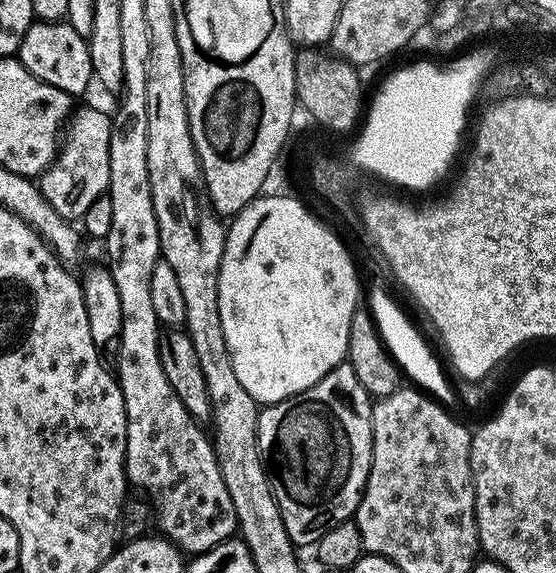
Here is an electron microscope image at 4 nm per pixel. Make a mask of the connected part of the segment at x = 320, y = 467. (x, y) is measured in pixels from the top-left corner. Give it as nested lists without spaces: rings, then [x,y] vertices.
[[[349,362],[340,363],[335,370],[328,371],[318,383],[311,385],[311,389],[293,395],[290,399],[262,406],[257,416],[257,444],[259,445],[261,464],[267,473],[267,481],[271,485],[273,496],[281,510],[283,525],[287,529],[287,537],[291,537],[291,541],[298,548],[312,548],[332,527],[348,523],[356,516],[359,501],[365,494],[365,482],[369,476],[369,466],[373,456],[373,403],[371,396],[367,393],[367,389],[363,389],[363,385],[359,385],[359,377],[355,377]]]

